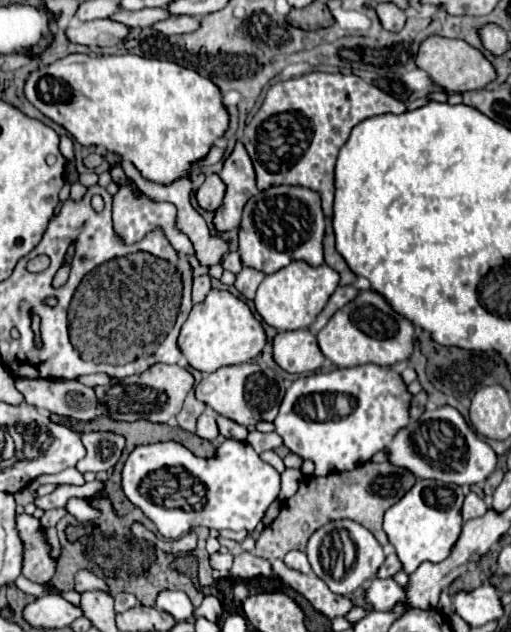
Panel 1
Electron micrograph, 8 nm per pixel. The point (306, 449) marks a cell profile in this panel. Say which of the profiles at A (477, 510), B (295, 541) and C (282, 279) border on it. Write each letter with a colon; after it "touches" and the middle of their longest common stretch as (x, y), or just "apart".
A: apart
B: touches (341, 470)
C: apart

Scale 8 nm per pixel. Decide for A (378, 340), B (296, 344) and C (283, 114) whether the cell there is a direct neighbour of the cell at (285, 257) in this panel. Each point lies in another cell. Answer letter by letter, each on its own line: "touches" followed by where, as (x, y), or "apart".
A: apart
B: apart
C: touches (302, 187)

